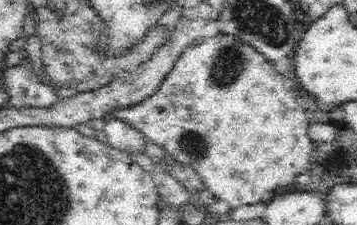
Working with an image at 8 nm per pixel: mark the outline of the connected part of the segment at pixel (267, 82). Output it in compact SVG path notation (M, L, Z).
M219 33L198 45L188 46L159 90L145 101L112 110L105 119L119 119L133 126L177 163L190 165L206 187L208 199L224 199L235 209L264 201L275 189L291 185L301 171L309 169L315 141L309 139L309 123L305 113L295 109L295 103L295 93L285 89L285 78L275 71L272 62L235 35Z

